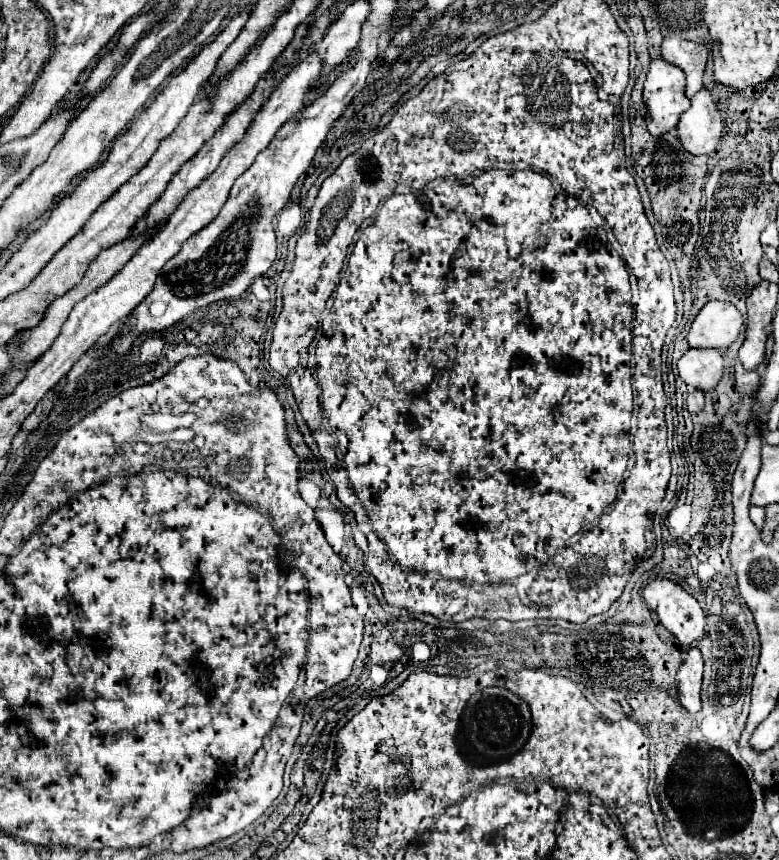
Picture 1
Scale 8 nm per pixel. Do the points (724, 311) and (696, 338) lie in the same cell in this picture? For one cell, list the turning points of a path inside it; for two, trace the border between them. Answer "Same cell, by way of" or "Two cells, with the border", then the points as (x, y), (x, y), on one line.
Same cell, by way of (716, 331)

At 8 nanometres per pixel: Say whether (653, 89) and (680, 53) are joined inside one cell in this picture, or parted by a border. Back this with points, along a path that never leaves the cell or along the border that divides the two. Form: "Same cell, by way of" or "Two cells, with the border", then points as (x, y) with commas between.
Two cells, with the border (662, 57), (663, 61), (669, 62), (671, 65), (674, 66), (678, 66), (678, 68), (682, 70), (682, 72), (686, 75), (685, 95), (690, 99)

